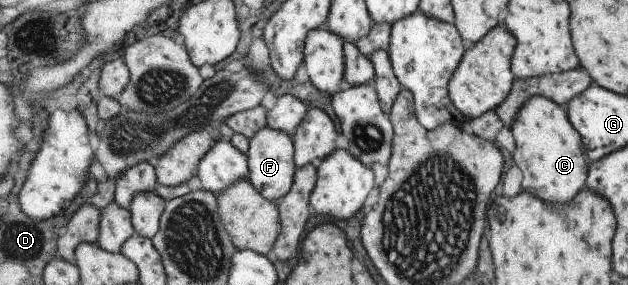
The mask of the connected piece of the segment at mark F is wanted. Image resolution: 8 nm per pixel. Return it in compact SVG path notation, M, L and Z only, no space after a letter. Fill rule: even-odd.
M270 126L259 127L249 140L245 156L247 157L249 182L255 186L262 197L276 203L289 189L295 172L293 162L292 138L280 130Z

